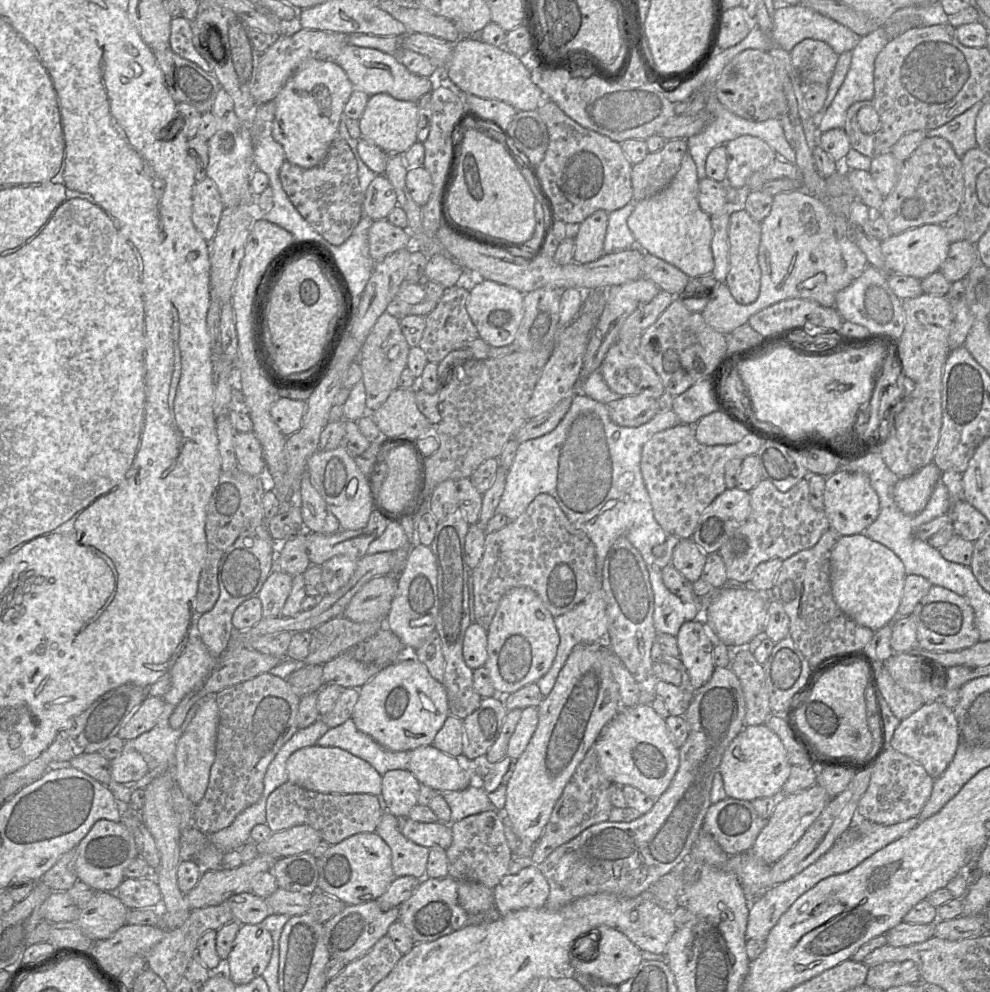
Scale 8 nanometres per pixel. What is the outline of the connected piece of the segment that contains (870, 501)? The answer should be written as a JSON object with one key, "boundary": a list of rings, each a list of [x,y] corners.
{"boundary":[[[836,471],[827,476],[824,490],[824,511],[830,529],[841,536],[850,536],[864,532],[878,517],[880,506],[876,491],[869,479],[861,474],[847,471]]]}

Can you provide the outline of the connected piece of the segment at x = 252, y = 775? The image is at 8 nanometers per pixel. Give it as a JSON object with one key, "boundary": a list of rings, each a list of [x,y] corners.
{"boundary":[[[262,673],[252,679],[227,687],[216,695],[219,710],[216,755],[204,797],[196,805],[195,826],[205,834],[213,834],[230,826],[237,815],[258,802],[264,790],[264,777],[268,766],[281,747],[296,733],[297,714],[301,697],[292,689],[287,679]]]}

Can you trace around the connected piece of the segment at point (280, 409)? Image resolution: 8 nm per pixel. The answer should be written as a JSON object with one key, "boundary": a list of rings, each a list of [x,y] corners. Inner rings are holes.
{"boundary":[[[278,397],[272,404],[270,414],[285,436],[299,430],[306,411],[306,401]]]}

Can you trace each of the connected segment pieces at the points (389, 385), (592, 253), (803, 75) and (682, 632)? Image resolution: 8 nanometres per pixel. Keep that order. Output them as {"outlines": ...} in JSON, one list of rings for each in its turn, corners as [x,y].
{"outlines":[[[[387,312],[381,314],[365,339],[358,356],[362,370],[362,381],[365,386],[365,405],[368,412],[374,412],[387,399],[389,394],[398,388],[401,372],[407,365],[410,346],[407,343],[399,320]]],[[[598,210],[579,225],[578,232],[574,238],[573,262],[587,264],[603,256],[608,218],[608,212]]],[[[804,39],[790,52],[791,63],[805,87],[830,82],[839,55],[825,42]]],[[[699,620],[683,623],[676,638],[680,659],[691,684],[694,689],[699,689],[711,678],[715,669],[713,643],[706,634],[704,623]]]]}

